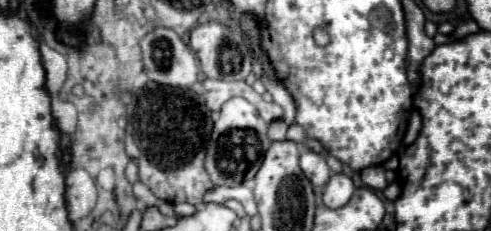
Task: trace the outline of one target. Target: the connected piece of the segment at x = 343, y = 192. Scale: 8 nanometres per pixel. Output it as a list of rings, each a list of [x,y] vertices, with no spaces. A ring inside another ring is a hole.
[[[332,175],[330,181],[324,187],[322,203],[326,207],[330,207],[330,209],[340,209],[340,207],[344,207],[350,201],[352,193],[354,193],[354,185],[352,185],[350,177],[346,177],[346,175]]]

